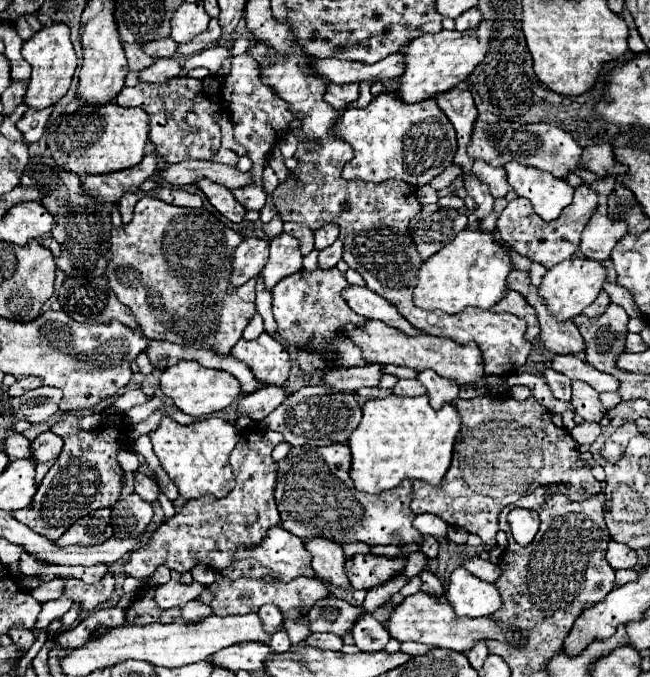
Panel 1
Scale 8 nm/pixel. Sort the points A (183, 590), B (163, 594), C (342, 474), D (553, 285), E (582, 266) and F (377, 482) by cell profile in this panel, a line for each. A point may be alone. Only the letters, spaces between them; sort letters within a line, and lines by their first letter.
A B
C
D E
F

